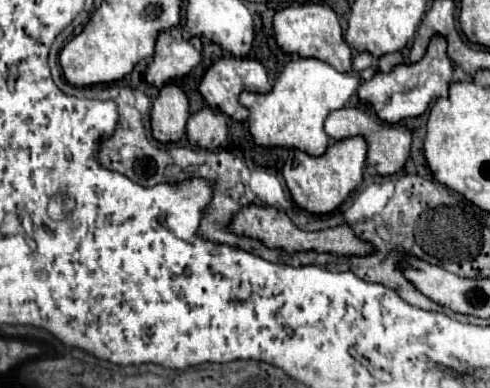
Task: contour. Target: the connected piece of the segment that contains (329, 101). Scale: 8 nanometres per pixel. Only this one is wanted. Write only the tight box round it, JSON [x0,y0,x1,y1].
[239,58,378,156]

